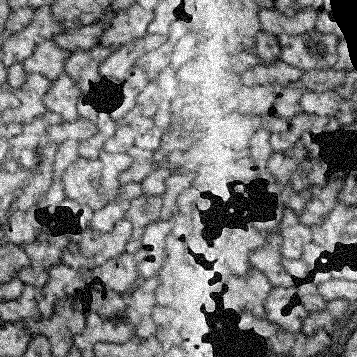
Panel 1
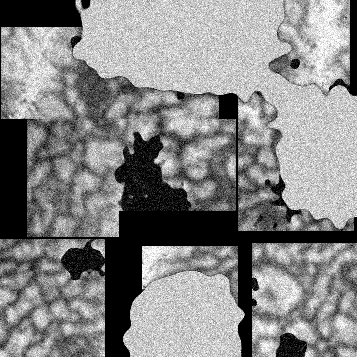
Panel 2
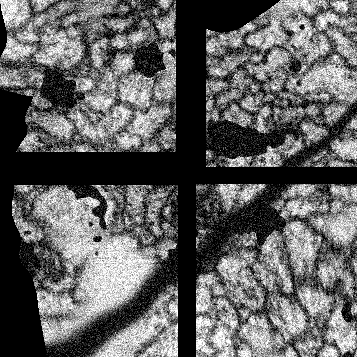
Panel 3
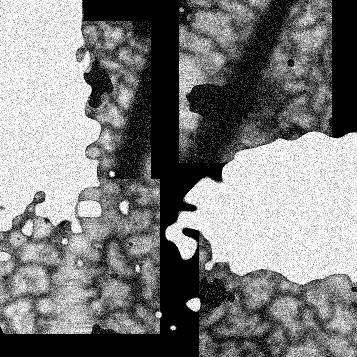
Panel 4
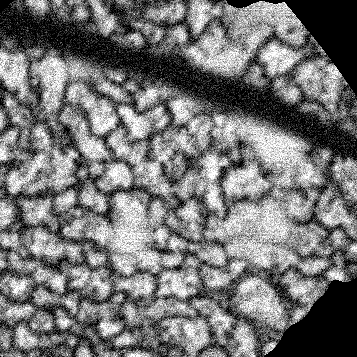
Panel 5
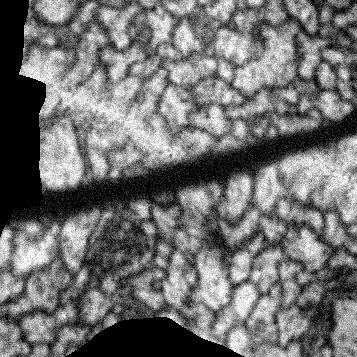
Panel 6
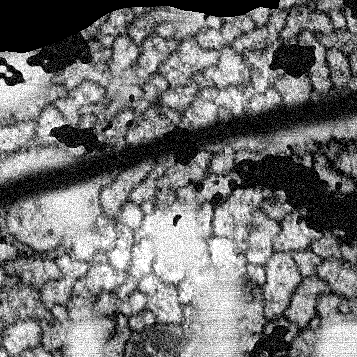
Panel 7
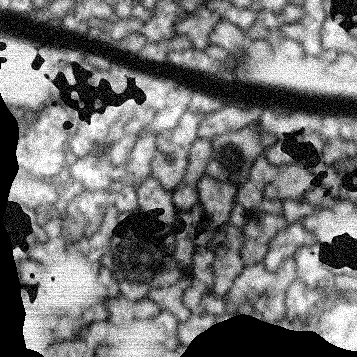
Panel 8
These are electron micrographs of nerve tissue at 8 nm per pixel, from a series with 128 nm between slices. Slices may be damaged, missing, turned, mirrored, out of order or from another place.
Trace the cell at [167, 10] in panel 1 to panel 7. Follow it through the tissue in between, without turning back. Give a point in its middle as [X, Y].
[237, 101]

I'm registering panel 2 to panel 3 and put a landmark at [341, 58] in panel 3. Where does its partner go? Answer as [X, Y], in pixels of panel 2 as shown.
[26, 37]

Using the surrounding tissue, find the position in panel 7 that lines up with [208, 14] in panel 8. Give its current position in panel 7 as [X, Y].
[201, 112]

